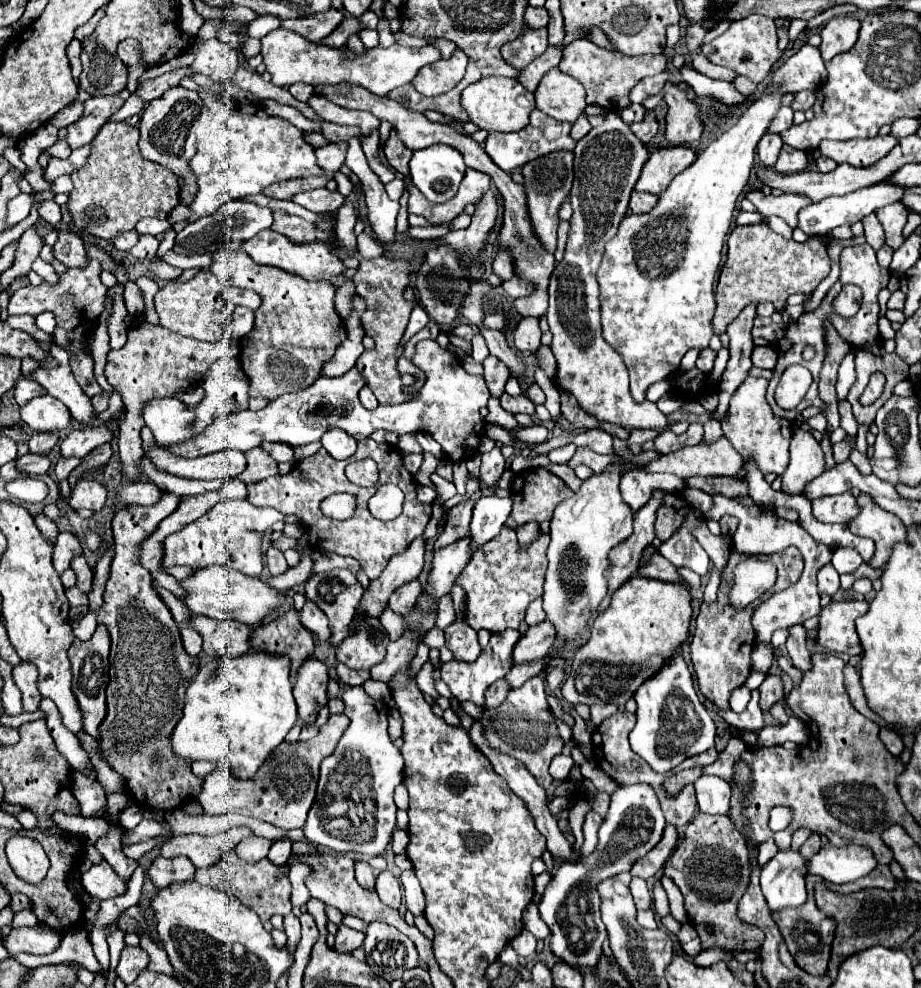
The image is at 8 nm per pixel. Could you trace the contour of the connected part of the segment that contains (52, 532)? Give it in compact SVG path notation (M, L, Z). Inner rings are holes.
M40 512L40 516L34 516L34 522L36 522L36 526L44 532L44 536L48 536L48 538L52 540L52 544L54 544L54 542L56 542L56 536L58 536L56 524L54 524L46 514L42 514L42 512Z

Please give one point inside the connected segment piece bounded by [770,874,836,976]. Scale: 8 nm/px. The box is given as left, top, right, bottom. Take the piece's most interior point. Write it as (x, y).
(808, 939)

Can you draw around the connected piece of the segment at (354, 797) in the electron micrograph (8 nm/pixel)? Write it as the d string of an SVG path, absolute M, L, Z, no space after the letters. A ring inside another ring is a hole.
M362 686L348 688L342 696L344 700L344 714L350 718L350 726L346 728L342 740L338 742L336 750L332 756L328 756L322 766L320 766L320 782L318 782L318 792L314 806L308 812L308 820L304 826L304 836L322 848L334 850L334 852L356 852L356 854L366 854L366 856L380 856L386 846L390 844L394 826L396 826L396 806L394 806L394 788L402 782L402 754L390 740L386 728L388 728L388 716L386 710L370 698ZM336 802L346 802L348 804L348 814L346 816L332 816L334 804Z

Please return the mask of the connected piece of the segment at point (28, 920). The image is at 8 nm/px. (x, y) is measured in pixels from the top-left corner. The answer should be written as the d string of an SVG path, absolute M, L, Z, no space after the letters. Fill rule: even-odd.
M26 908L26 910L20 910L14 914L14 928L20 928L20 926L36 926L38 920L36 920L36 914Z

